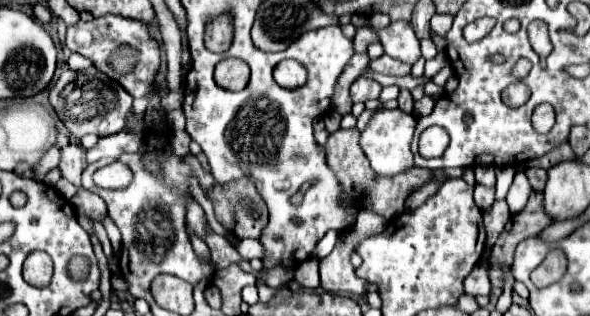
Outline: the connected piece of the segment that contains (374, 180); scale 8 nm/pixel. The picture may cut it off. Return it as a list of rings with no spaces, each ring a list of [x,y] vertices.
[[[339,129],[335,133],[329,135],[327,143],[325,143],[325,157],[327,157],[327,165],[331,167],[331,171],[337,175],[339,183],[341,183],[341,191],[343,191],[343,203],[357,207],[357,209],[369,209],[377,215],[383,215],[385,219],[393,219],[397,215],[401,215],[403,203],[409,197],[409,193],[419,187],[425,185],[431,177],[433,171],[431,169],[421,169],[421,167],[413,167],[407,169],[403,173],[397,173],[395,177],[377,177],[377,173],[371,169],[365,153],[359,149],[359,131],[357,129]]]

